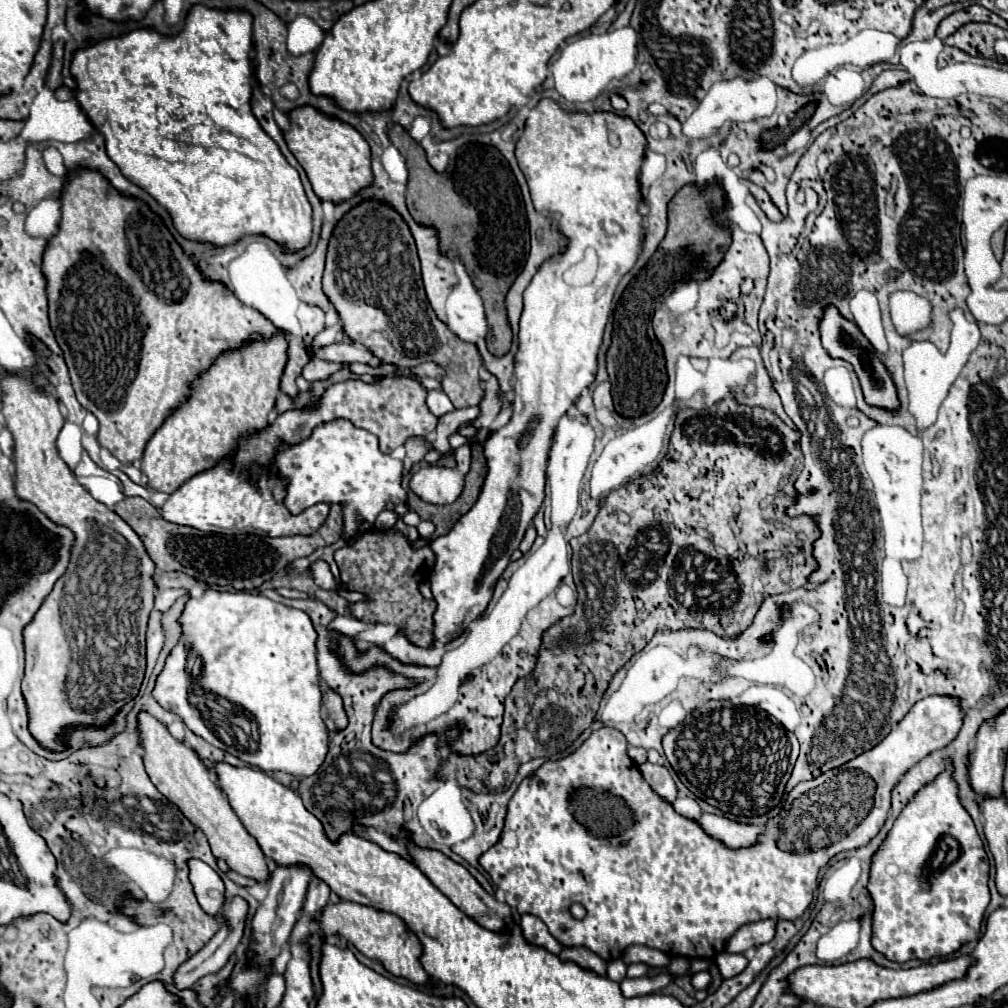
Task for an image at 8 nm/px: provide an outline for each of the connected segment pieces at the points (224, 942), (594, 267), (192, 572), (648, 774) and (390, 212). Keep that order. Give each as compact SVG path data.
M234 896L226 906L224 922L220 924L220 930L214 934L214 938L174 974L174 982L178 988L194 986L202 976L218 972L228 962L244 936L246 914L248 902L240 896Z
M542 98L528 114L526 118L526 124L524 124L524 132L522 136L518 138L516 142L516 158L518 158L518 164L520 164L520 170L524 172L526 180L528 180L528 186L530 186L530 194L532 194L532 200L534 200L534 208L538 212L548 212L552 214L552 218L556 220L556 228L568 238L564 250L560 250L558 254L550 256L542 266L540 270L536 272L536 276L532 278L532 282L528 284L528 288L524 290L524 310L522 310L522 318L520 318L520 332L518 332L518 338L520 338L520 348L514 356L514 414L512 414L512 420L508 426L500 428L498 432L494 432L488 440L482 442L482 448L484 448L484 456L486 456L486 462L488 462L488 476L486 476L486 482L482 486L482 492L480 492L480 498L478 502L470 508L468 514L464 514L456 524L454 528L446 534L446 536L440 536L436 540L430 540L428 546L432 548L432 552L436 554L436 566L432 570L432 576L430 576L430 584L432 584L432 592L434 592L434 600L438 602L438 608L436 608L436 614L434 614L434 640L436 642L450 642L454 640L456 636L462 634L462 630L472 622L476 620L488 606L490 598L492 598L492 590L494 590L494 584L496 580L500 578L500 574L506 570L508 562L510 562L510 556L512 552L518 548L526 528L530 526L534 514L538 512L542 500L544 500L544 480L546 480L546 460L548 460L548 450L550 450L550 438L552 438L552 432L554 432L554 426L558 424L560 416L564 416L568 412L568 408L574 404L574 400L580 396L580 392L590 386L596 378L596 370L598 370L598 350L602 346L602 338L604 338L604 328L606 328L606 322L608 322L608 316L610 316L610 304L612 304L612 298L614 298L614 292L616 292L616 286L618 282L622 280L622 276L636 264L636 260L640 258L642 254L642 244L644 244L644 236L642 236L642 214L640 214L640 202L642 202L642 186L640 186L640 162L644 162L644 154L646 154L646 146L648 146L648 140L644 136L644 132L636 126L636 122L628 116L618 116L616 112L570 112L570 110L564 110L558 102L554 102L552 98Z
M134 496L124 498L114 506L114 512L124 518L134 532L142 538L150 558L160 570L182 570L188 576L204 580L212 586L220 586L226 590L254 590L260 584L268 582L284 570L290 562L302 556L310 556L314 550L334 544L344 534L344 516L342 506L330 506L328 520L316 530L316 534L308 536L288 536L288 538L268 538L266 534L206 534L192 526L176 526L174 522L164 522L160 518L160 510L154 508L148 500Z
M642 762L642 764L638 764L638 770L640 770L642 778L648 782L648 786L652 786L652 790L656 790L656 794L660 794L660 798L664 798L666 802L676 800L676 784L664 766Z
M364 200L338 220L328 242L322 284L326 296L330 298L344 322L344 332L354 342L364 344L372 354L380 358L380 362L396 364L400 368L410 368L428 360L438 362L446 368L446 376L442 376L442 388L444 394L452 400L452 404L456 408L480 404L480 398L484 398L484 382L478 370L484 366L484 360L478 352L478 346L464 342L444 322L436 318L436 312L426 298L426 290L420 278L420 258L416 254L416 242L412 238L412 232L408 230L406 220L390 204L380 200Z

